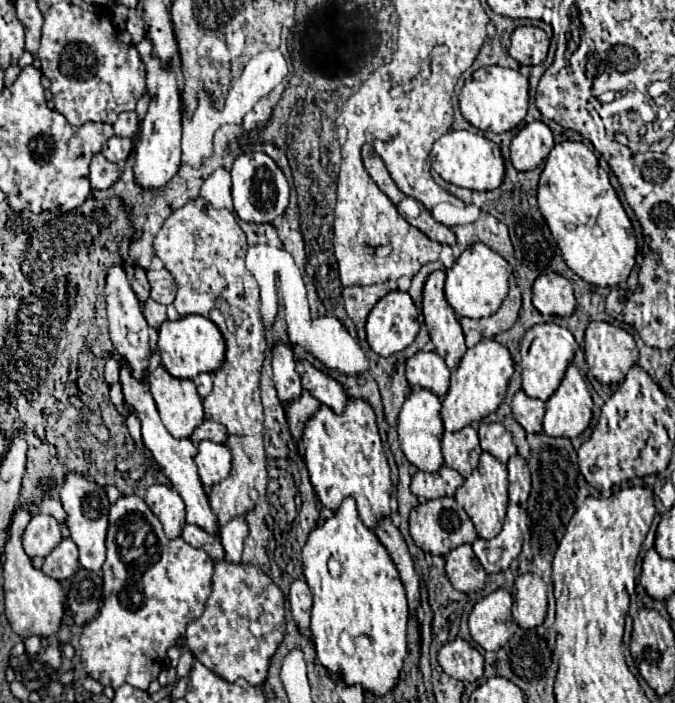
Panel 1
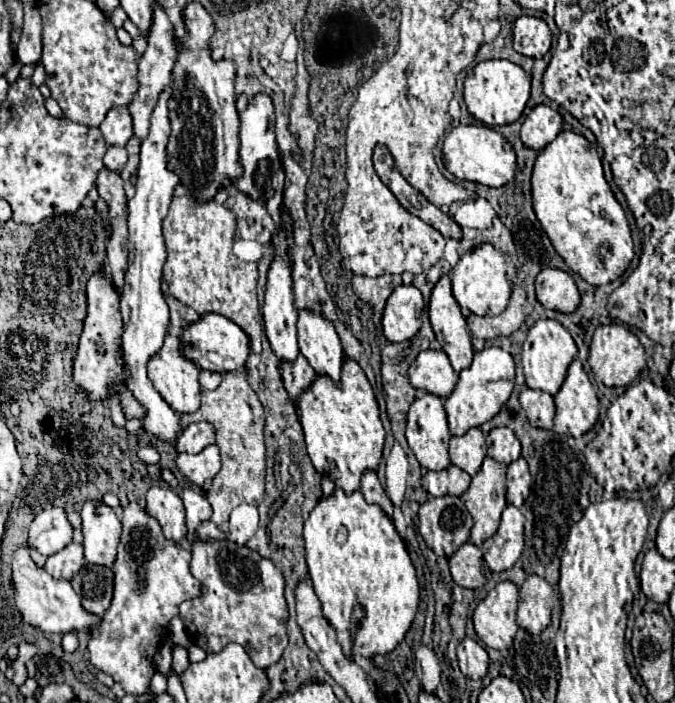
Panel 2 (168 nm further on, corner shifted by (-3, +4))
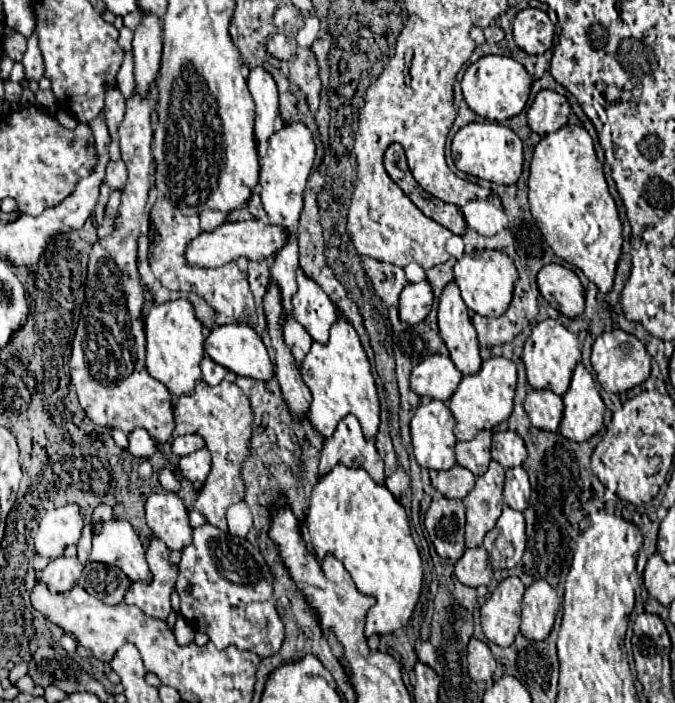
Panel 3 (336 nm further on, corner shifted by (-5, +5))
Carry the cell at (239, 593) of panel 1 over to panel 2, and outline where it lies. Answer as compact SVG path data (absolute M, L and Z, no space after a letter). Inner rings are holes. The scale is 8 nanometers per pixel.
M216 541L192 547L190 571L206 587L206 595L180 605L188 639L206 653L218 653L228 643L238 643L248 649L256 667L274 665L288 643L286 619L288 607L284 599L284 575L270 559L260 557L246 545L232 541Z

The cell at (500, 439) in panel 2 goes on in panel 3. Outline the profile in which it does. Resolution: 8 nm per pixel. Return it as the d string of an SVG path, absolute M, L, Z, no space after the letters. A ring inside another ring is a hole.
M504 430L492 436L492 458L502 464L502 468L520 466L526 460L526 446L524 440L512 432Z

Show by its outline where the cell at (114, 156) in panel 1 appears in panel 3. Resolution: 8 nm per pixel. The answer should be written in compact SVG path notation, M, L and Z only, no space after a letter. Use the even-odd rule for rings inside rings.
M122 160L118 162L108 162L106 166L106 184L110 186L110 190L122 190L124 182L126 182L126 166Z

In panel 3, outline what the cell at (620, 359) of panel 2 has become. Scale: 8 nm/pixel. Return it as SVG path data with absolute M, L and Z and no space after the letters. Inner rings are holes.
M612 330L604 332L600 338L596 338L592 346L592 366L596 372L596 378L600 386L606 392L626 392L638 384L642 384L650 376L650 362L652 358L646 352L646 346L632 334L626 334L624 330Z

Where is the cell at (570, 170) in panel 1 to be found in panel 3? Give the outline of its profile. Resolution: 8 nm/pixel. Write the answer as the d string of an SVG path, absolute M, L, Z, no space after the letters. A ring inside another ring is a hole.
M566 124L542 136L530 162L528 200L532 216L554 254L580 268L598 288L612 288L622 252L622 224L592 138L582 126Z

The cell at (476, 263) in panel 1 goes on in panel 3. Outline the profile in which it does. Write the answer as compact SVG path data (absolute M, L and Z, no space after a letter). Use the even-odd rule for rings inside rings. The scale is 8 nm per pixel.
M482 250L478 254L464 254L454 266L454 276L456 276L454 282L458 284L462 298L472 312L486 316L486 318L498 318L510 306L512 290L514 290L514 282L518 278L518 272L516 272L512 258L506 256L504 252Z

